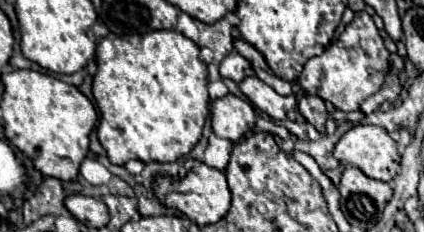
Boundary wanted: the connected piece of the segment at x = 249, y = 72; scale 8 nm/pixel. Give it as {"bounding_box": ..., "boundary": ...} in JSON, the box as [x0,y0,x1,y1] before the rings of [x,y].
{"bounding_box":[220,51,256,83],"boundary":[[[234,51],[232,55],[228,55],[228,57],[220,63],[220,75],[226,77],[226,79],[232,79],[232,81],[236,81],[236,83],[240,83],[240,81],[244,81],[246,77],[252,77],[252,75],[256,75],[256,73],[254,73],[254,69],[252,69],[252,63],[250,63],[246,57],[242,57],[242,55],[238,55],[238,53]]]}

